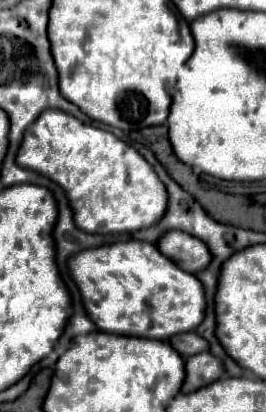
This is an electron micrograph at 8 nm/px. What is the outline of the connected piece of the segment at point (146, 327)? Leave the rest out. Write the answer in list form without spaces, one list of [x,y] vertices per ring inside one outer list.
[[[131,239],[81,251],[69,259],[69,269],[99,331],[169,341],[173,335],[195,331],[205,319],[205,289],[197,275],[181,271],[151,243]]]

